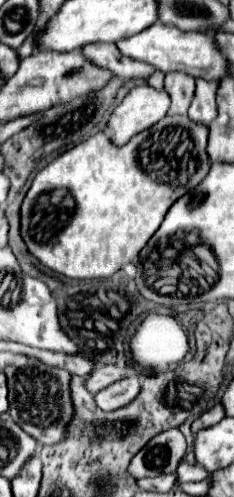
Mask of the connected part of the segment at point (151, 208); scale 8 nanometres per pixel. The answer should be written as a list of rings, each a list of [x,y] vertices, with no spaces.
[[[166,116],[148,130],[136,134],[124,146],[116,146],[106,134],[94,134],[70,148],[40,170],[22,202],[22,238],[46,268],[68,278],[108,278],[124,264],[134,262],[152,234],[160,228],[168,208],[186,192],[194,190],[208,174],[206,152],[208,126],[188,116]]]

